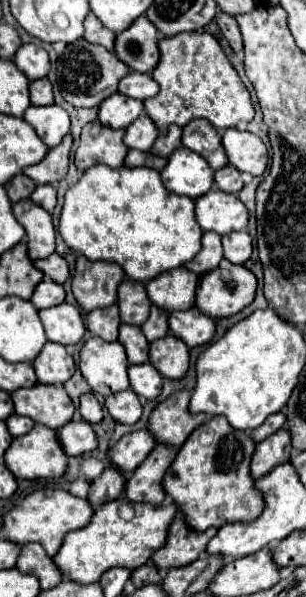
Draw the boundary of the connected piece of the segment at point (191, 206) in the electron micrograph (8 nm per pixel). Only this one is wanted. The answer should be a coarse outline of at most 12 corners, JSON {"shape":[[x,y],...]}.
{"shape":[[97,164],[59,234],[147,284],[185,266],[195,202],[153,168]]}

